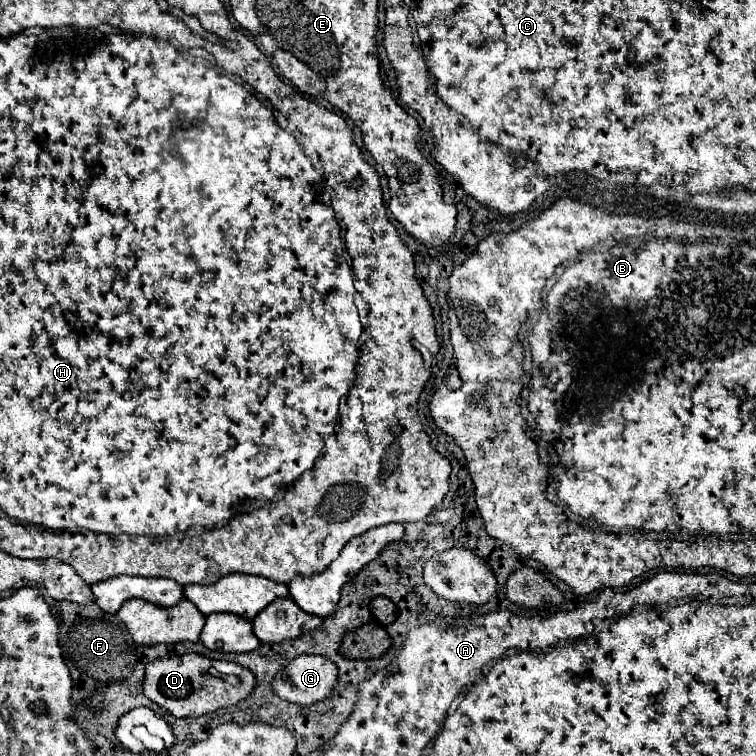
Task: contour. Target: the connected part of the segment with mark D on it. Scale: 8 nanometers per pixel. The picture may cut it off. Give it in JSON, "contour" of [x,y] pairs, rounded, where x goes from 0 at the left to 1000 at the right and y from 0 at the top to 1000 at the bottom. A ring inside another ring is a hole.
{"contour":[[[241,865],[241,868],[222,868],[212,870],[206,876],[198,876],[193,884],[193,897],[190,897],[190,918],[206,929],[209,934],[220,937],[228,947],[233,950],[249,950],[249,947],[267,947],[291,937],[310,934],[331,921],[331,915],[339,910],[339,897],[336,892],[310,876],[291,876],[291,873],[278,873],[265,865]],[[278,884],[286,884],[294,892],[310,892],[317,897],[315,907],[304,907],[294,902],[291,897],[283,897],[275,892]]]}

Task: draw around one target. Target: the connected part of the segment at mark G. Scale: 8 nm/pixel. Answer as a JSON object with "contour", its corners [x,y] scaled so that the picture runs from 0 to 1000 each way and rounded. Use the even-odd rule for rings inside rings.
{"contour":[[[394,868],[381,884],[373,884],[360,910],[362,915],[386,931],[413,934],[431,926],[444,910],[447,884],[439,873],[429,868]]]}

